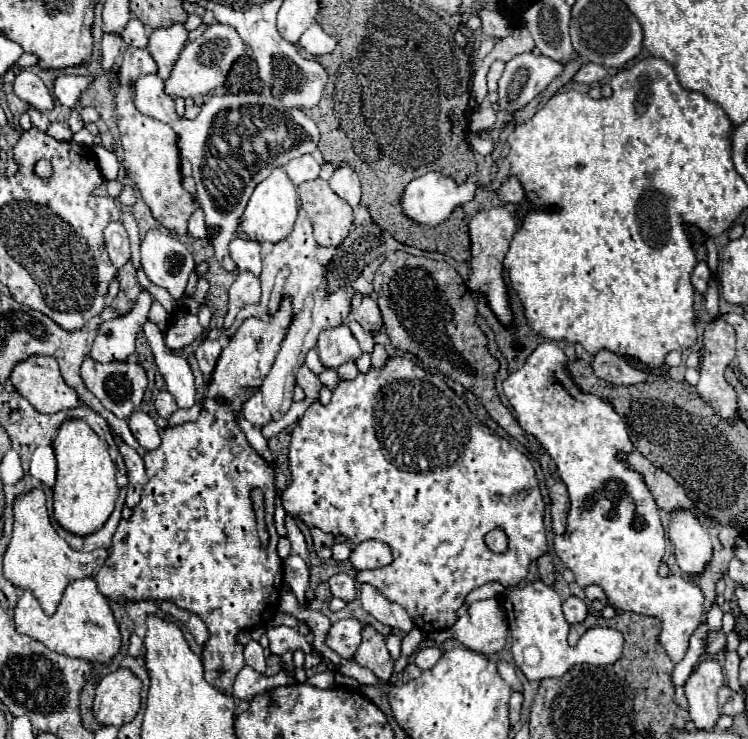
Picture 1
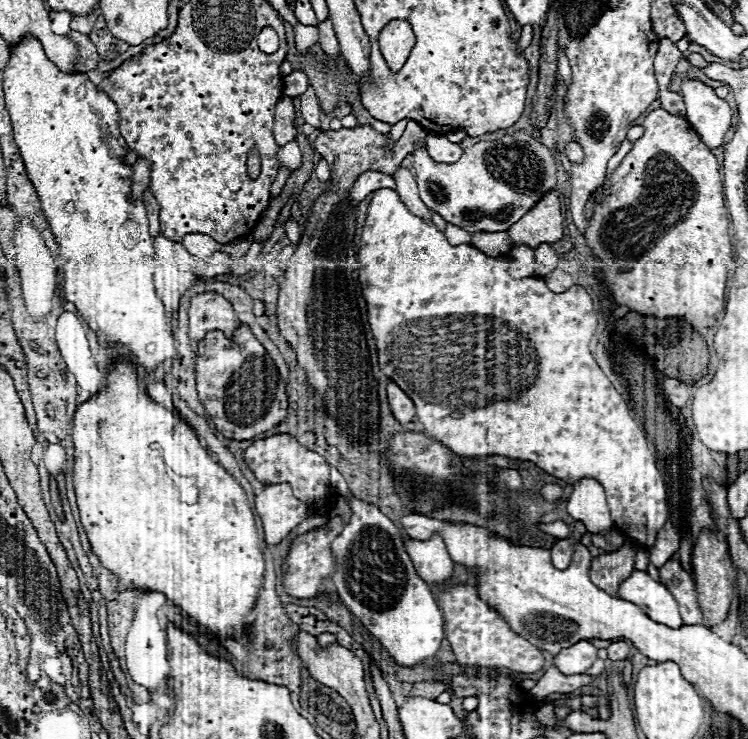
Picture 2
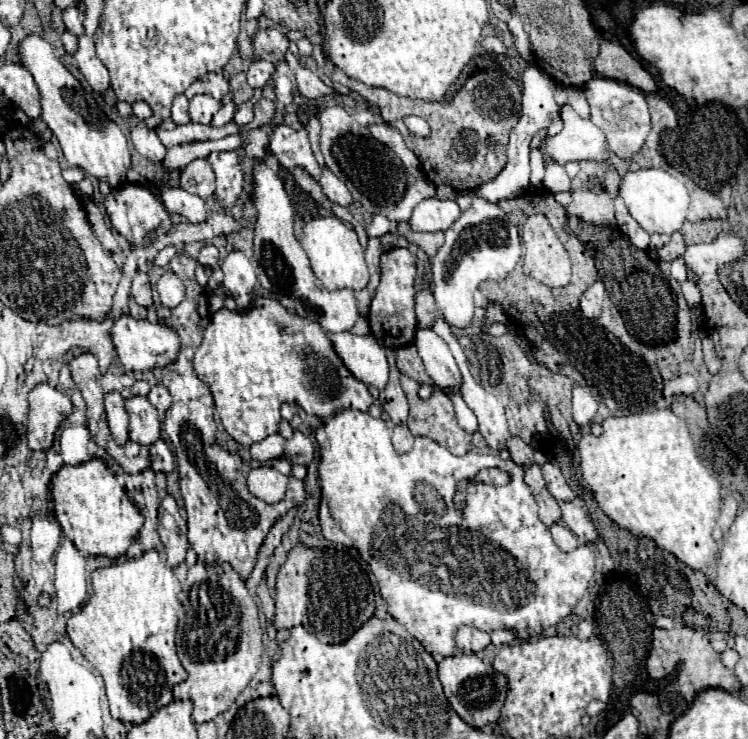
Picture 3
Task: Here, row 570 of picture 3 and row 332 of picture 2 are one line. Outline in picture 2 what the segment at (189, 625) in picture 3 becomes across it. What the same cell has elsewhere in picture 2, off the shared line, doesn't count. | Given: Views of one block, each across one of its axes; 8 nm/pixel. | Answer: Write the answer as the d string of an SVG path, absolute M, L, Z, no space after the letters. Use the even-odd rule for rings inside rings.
M214 292L196 294L190 302L188 316L188 336L192 342L200 342L212 330L222 330L232 340L240 326L232 304Z

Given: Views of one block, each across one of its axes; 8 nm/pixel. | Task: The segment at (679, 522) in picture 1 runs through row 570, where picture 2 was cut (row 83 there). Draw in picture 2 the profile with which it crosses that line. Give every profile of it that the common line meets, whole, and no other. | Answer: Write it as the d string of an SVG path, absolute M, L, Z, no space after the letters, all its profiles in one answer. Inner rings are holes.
M688 78L682 80L682 98L686 102L686 118L702 142L710 150L720 148L732 126L730 106L718 98L710 86Z

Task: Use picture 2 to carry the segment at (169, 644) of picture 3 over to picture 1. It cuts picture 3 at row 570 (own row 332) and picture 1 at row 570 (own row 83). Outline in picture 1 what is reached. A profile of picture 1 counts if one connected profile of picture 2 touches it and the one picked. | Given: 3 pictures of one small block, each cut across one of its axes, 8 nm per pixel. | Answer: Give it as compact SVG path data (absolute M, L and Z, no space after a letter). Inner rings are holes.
M34 488L26 494L18 494L14 500L14 532L12 540L4 554L4 576L18 588L30 590L42 610L52 614L62 600L64 588L70 580L86 578L92 574L96 566L102 566L108 558L106 548L96 548L92 552L76 552L72 550L64 538L58 536L54 526L50 524L46 510L46 494L40 488Z

